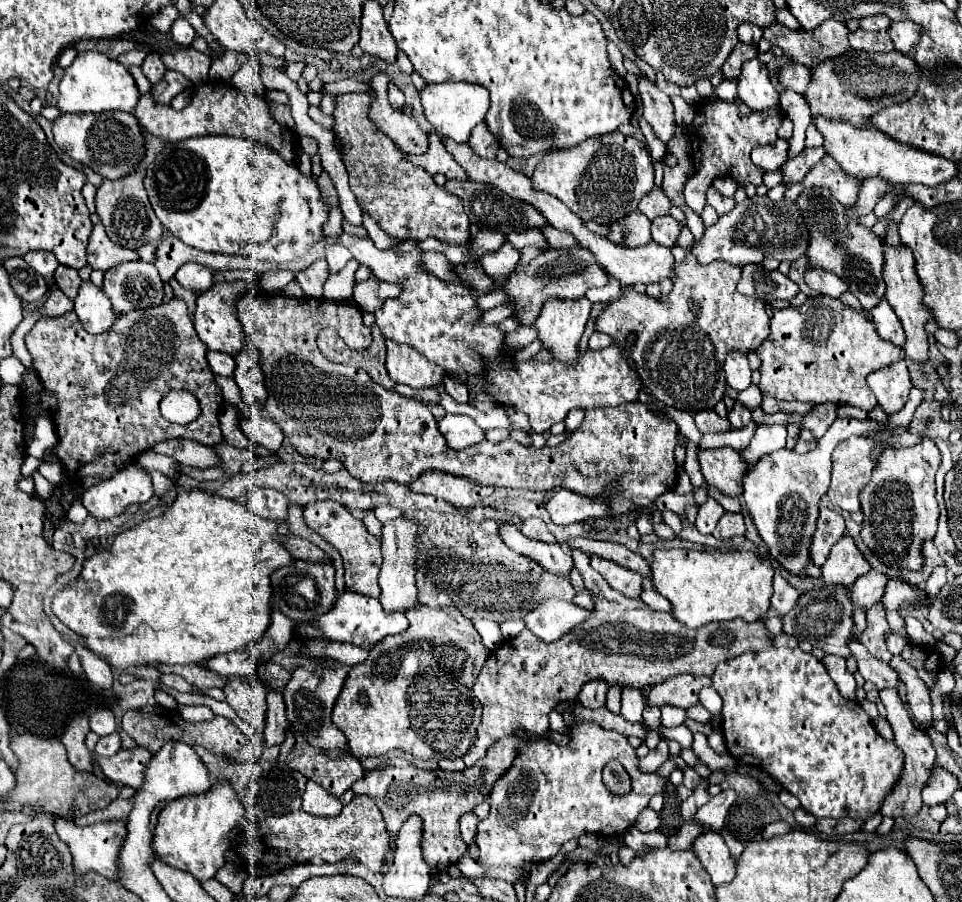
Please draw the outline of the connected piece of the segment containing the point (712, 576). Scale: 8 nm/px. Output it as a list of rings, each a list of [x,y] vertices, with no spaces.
[[[656,549],[652,557],[652,581],[660,595],[664,595],[672,607],[674,617],[686,627],[698,629],[712,621],[730,621],[742,617],[744,621],[758,621],[766,617],[772,597],[772,575],[770,561],[752,551],[686,551],[686,549]]]

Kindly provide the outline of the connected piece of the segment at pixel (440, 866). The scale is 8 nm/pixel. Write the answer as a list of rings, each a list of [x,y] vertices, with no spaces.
[[[510,737],[508,741],[496,741],[490,745],[486,757],[472,767],[466,767],[464,771],[442,771],[442,769],[420,769],[406,759],[394,757],[386,765],[376,767],[372,771],[366,771],[366,775],[352,785],[354,795],[370,795],[386,821],[388,833],[396,837],[400,825],[408,815],[420,815],[424,819],[424,837],[422,837],[422,853],[424,861],[434,871],[444,871],[450,865],[456,865],[456,861],[464,855],[466,845],[460,837],[458,819],[474,811],[476,805],[484,803],[486,795],[490,795],[496,779],[512,765],[512,759],[516,755],[518,739]]]

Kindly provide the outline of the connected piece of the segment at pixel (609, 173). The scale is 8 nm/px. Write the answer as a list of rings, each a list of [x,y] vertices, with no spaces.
[[[616,131],[610,135],[588,139],[582,145],[576,145],[570,149],[558,149],[554,153],[546,153],[536,165],[532,183],[534,183],[534,189],[546,191],[558,197],[582,221],[596,221],[600,225],[606,225],[606,223],[626,217],[630,211],[638,207],[638,201],[654,187],[654,167],[652,167],[648,145],[642,139],[628,137]]]

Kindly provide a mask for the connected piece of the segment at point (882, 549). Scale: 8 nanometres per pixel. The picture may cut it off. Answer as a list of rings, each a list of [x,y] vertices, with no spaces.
[[[930,437],[908,449],[886,449],[878,457],[878,467],[872,473],[870,483],[860,493],[864,511],[864,525],[860,537],[864,543],[880,555],[886,565],[920,569],[920,545],[924,539],[932,539],[938,521],[938,503],[934,499],[934,473],[940,465],[940,451]]]

